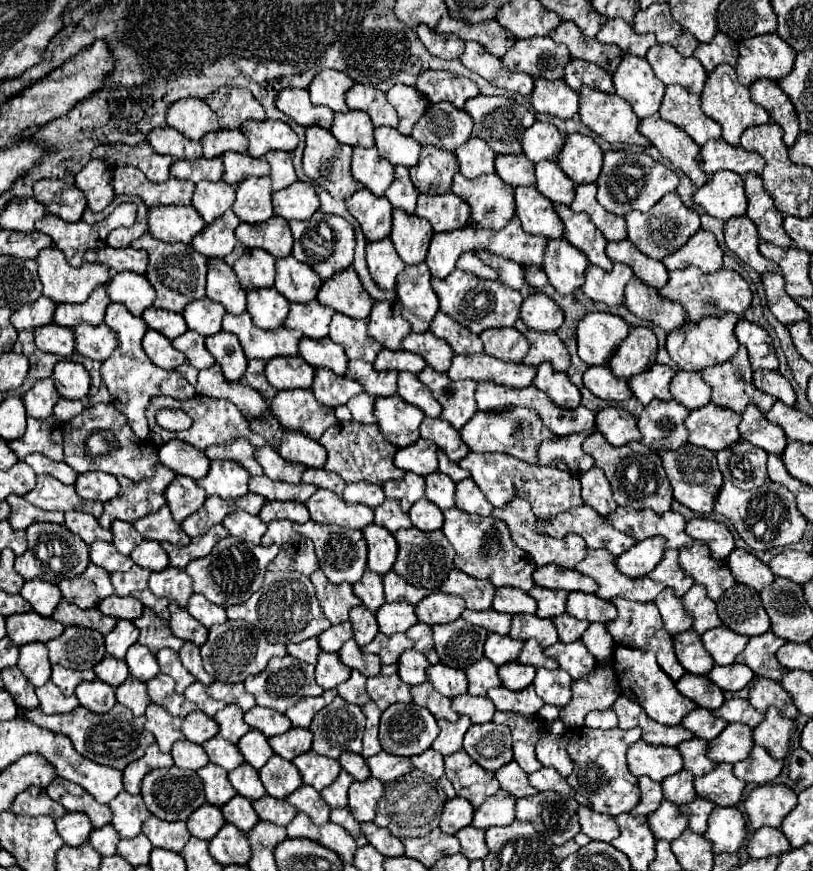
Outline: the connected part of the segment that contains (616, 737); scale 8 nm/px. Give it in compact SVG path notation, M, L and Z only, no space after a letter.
M577 728L571 734L567 744L571 758L575 760L575 770L567 778L567 782L591 802L591 808L601 814L619 816L621 812L629 812L639 802L639 780L627 768L627 748L629 744L641 738L641 728L621 730L593 730L593 728Z

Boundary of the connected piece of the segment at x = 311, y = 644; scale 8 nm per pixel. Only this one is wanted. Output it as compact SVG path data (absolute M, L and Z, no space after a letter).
M317 638L303 640L303 642L297 642L297 644L289 644L287 650L289 650L291 656L295 656L295 658L307 662L307 664L315 664L317 662L317 654L321 652Z

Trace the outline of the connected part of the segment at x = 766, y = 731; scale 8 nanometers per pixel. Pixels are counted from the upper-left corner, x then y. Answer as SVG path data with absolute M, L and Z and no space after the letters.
M771 708L765 712L765 720L753 730L753 742L767 748L771 756L785 758L791 750L791 734L795 730L795 720L785 718L777 708Z

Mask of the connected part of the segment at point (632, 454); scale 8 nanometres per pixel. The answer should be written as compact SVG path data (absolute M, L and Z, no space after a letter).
M593 432L585 438L583 450L587 454L591 454L595 460L595 466L599 466L605 472L605 476L613 488L615 502L619 506L629 506L635 510L651 508L659 514L669 510L669 506L673 502L673 490L671 490L671 484L661 466L661 458L657 458L657 454L653 450L649 450L641 442L631 442L627 446L615 448L599 432Z

